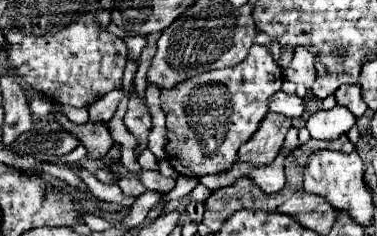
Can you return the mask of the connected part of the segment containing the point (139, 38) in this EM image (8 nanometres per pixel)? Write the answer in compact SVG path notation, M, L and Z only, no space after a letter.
M130 33L124 41L126 41L126 45L128 45L128 57L130 57L134 63L138 63L140 53L142 53L142 49L144 49L144 45L146 45L146 35Z

